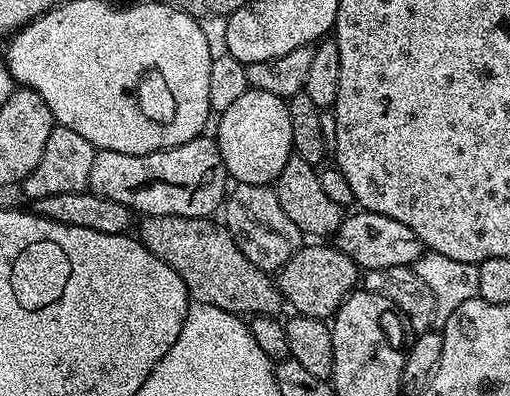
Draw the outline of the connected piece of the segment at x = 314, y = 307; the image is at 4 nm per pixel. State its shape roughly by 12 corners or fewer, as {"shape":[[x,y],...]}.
{"shape":[[336,246],[294,252],[281,267],[284,302],[329,321],[358,286]]}

